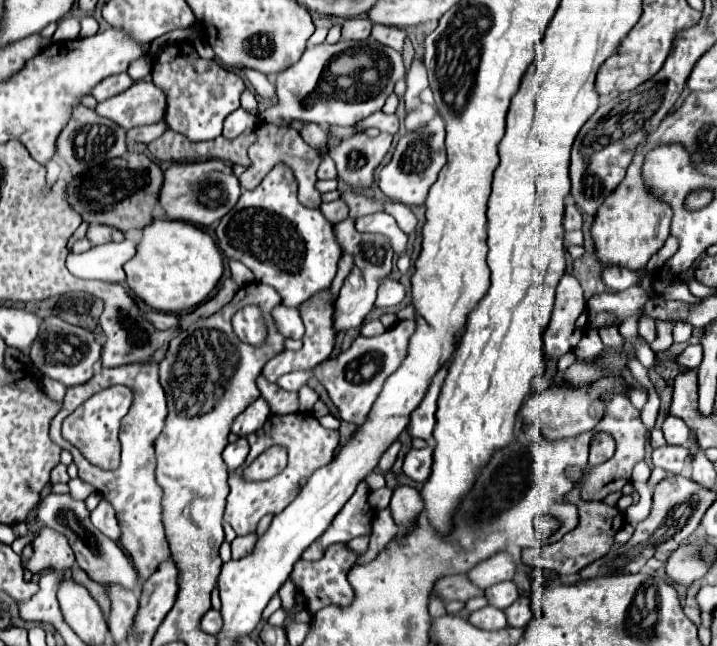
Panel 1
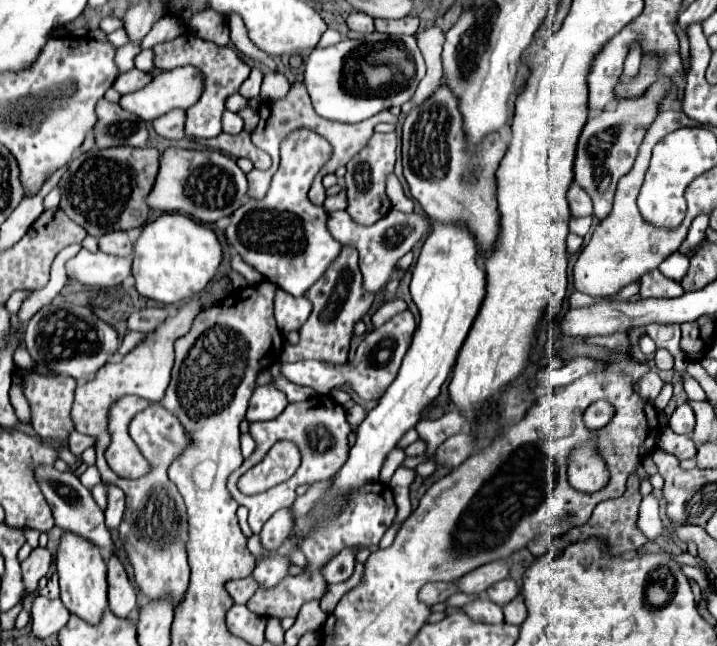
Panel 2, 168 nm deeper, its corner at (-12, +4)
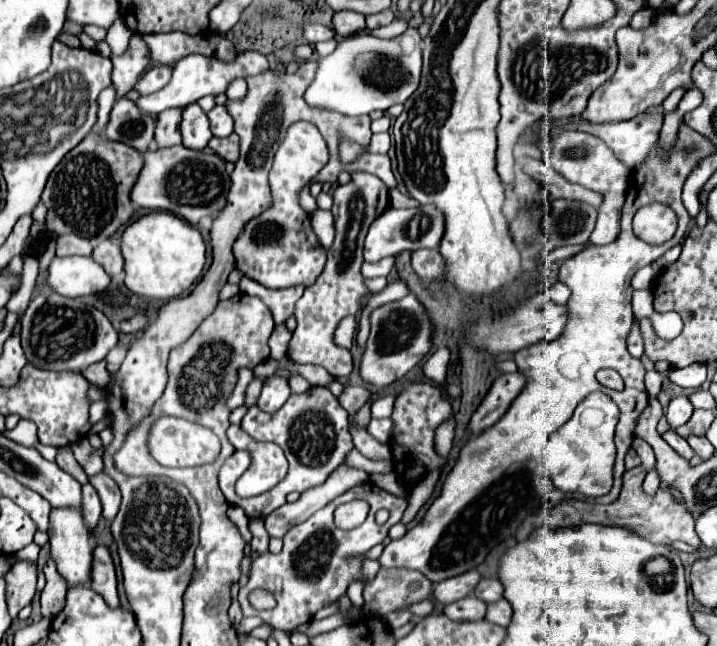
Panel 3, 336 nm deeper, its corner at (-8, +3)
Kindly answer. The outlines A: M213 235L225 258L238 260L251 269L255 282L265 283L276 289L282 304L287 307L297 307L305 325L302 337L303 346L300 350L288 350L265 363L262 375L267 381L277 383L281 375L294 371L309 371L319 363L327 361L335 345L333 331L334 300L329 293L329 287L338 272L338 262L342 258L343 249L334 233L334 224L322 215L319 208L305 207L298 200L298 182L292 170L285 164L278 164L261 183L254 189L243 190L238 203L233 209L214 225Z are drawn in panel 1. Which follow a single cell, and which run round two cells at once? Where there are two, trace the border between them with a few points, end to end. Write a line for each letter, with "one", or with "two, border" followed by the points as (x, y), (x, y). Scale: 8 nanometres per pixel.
A: two, border (328, 290), (322, 290), (314, 294), (308, 300), (302, 302), (299, 307)

